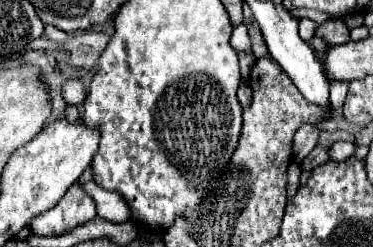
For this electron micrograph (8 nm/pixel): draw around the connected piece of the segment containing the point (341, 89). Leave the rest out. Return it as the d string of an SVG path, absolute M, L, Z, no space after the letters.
M333 81L331 83L331 107L333 107L333 111L339 111L343 107L345 95L347 95L347 83Z

